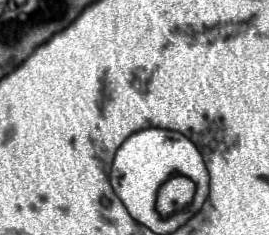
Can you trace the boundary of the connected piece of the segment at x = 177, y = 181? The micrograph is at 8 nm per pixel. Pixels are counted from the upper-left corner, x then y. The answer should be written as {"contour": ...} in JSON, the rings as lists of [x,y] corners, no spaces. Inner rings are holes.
{"contour":[[[172,175],[162,187],[158,189],[156,211],[160,217],[170,217],[180,213],[194,201],[194,183],[184,175]]]}

